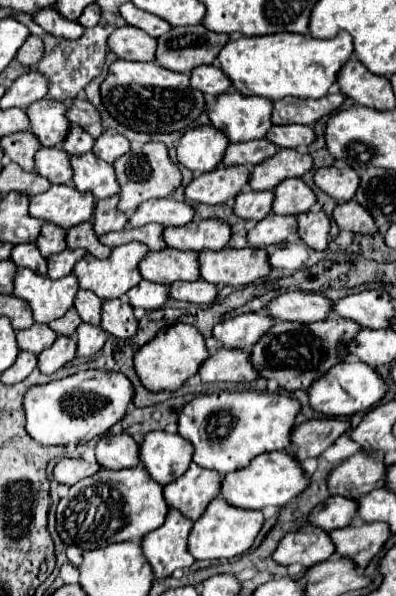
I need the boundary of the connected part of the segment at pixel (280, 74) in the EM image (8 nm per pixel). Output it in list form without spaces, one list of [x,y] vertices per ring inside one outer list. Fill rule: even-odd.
[[[268,34],[264,38],[238,38],[228,42],[220,50],[218,62],[222,72],[230,78],[232,86],[244,96],[262,96],[268,100],[280,100],[292,96],[306,100],[306,98],[322,98],[328,92],[328,88],[336,82],[340,66],[350,58],[350,54],[352,54],[350,34],[338,34],[332,40],[316,40],[302,34]]]

